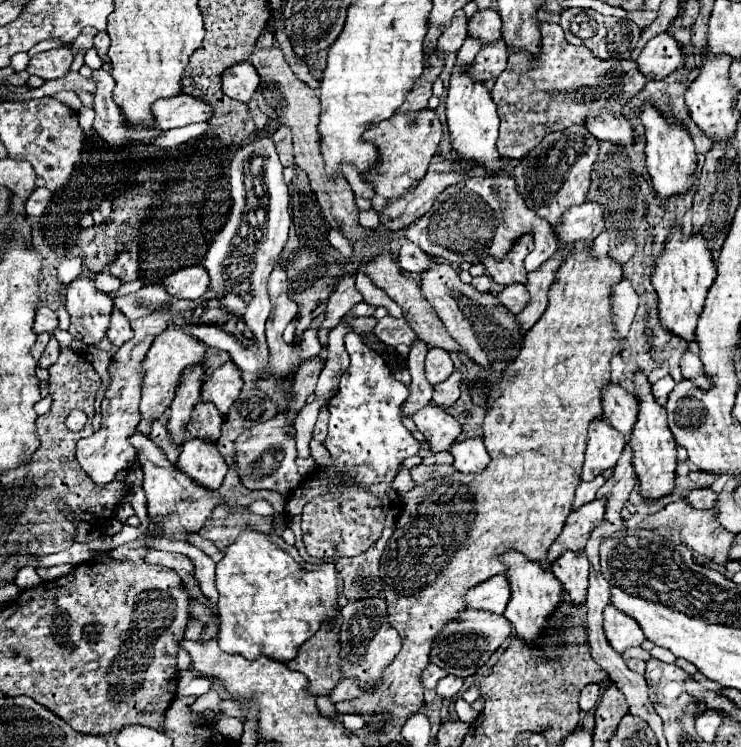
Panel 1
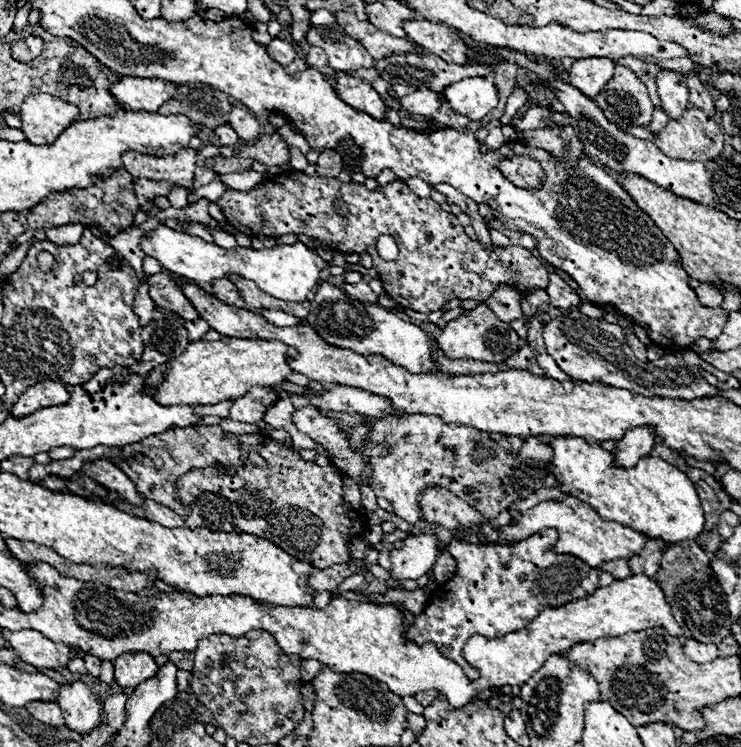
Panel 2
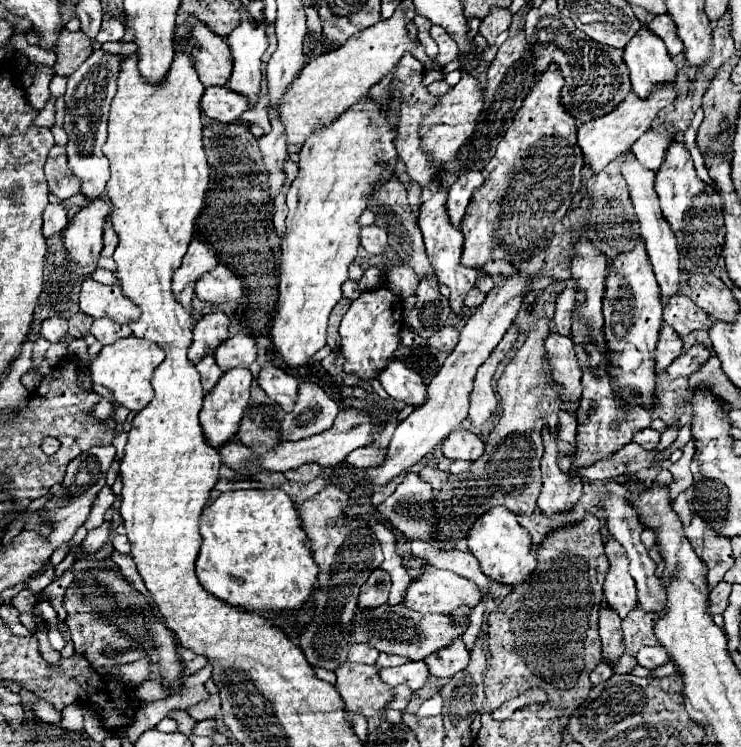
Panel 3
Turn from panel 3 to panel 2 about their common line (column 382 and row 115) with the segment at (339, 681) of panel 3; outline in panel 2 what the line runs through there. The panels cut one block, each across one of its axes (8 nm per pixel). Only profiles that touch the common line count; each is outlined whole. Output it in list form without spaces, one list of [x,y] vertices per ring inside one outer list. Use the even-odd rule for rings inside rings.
[[[688,106],[684,110],[684,116],[676,122],[670,120],[654,138],[652,142],[670,158],[678,158],[678,160],[696,160],[696,162],[708,162],[714,160],[716,156],[720,156],[722,146],[724,146],[724,130],[702,110],[696,110],[694,106]]]

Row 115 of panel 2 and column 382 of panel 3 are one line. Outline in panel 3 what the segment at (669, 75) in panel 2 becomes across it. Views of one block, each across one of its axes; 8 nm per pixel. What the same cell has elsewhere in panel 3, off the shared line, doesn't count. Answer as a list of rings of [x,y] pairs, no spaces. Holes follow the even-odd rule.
[[[422,660],[418,662],[406,662],[396,668],[382,668],[380,670],[380,680],[388,686],[398,686],[406,684],[412,690],[418,690],[426,684],[428,680],[428,668]]]

